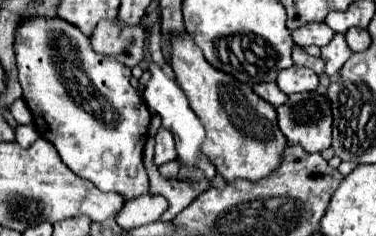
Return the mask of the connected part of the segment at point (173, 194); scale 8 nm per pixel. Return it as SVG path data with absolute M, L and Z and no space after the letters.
M149 136L145 148L144 148L144 166L148 171L148 177L150 177L150 191L154 193L160 193L160 195L166 195L170 207L166 211L166 215L162 215L162 219L174 219L184 207L188 207L202 191L208 189L210 181L208 179L202 179L202 181L192 181L192 183L186 183L186 181L180 181L180 179L164 179L160 173L158 173L158 167L154 165L155 139L153 136Z

